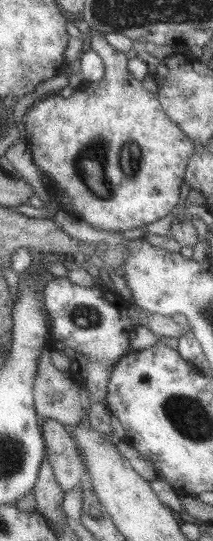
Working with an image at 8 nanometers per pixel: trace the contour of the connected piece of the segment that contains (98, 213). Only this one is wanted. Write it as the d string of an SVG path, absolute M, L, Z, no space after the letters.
M88 32L86 37L85 47L94 49L102 61L104 61L104 75L100 81L96 83L88 82L84 91L74 90L67 98L62 97L58 92L54 92L44 97L41 97L29 107L24 115L23 123L26 128L27 139L30 145L31 155L34 164L41 170L45 180L53 180L56 183L57 192L65 194L72 200L72 210L68 213L78 220L83 220L90 226L98 230L111 232L124 232L125 230L132 230L136 228L143 228L154 221L163 219L168 216L174 209L175 205L180 199L180 184L183 182L183 176L188 164L188 159L194 154L195 146L184 135L184 132L174 123L162 109L158 101L157 94L148 92L139 79L136 79L127 68L127 58L124 53L114 51L106 38L100 37L100 33Z

